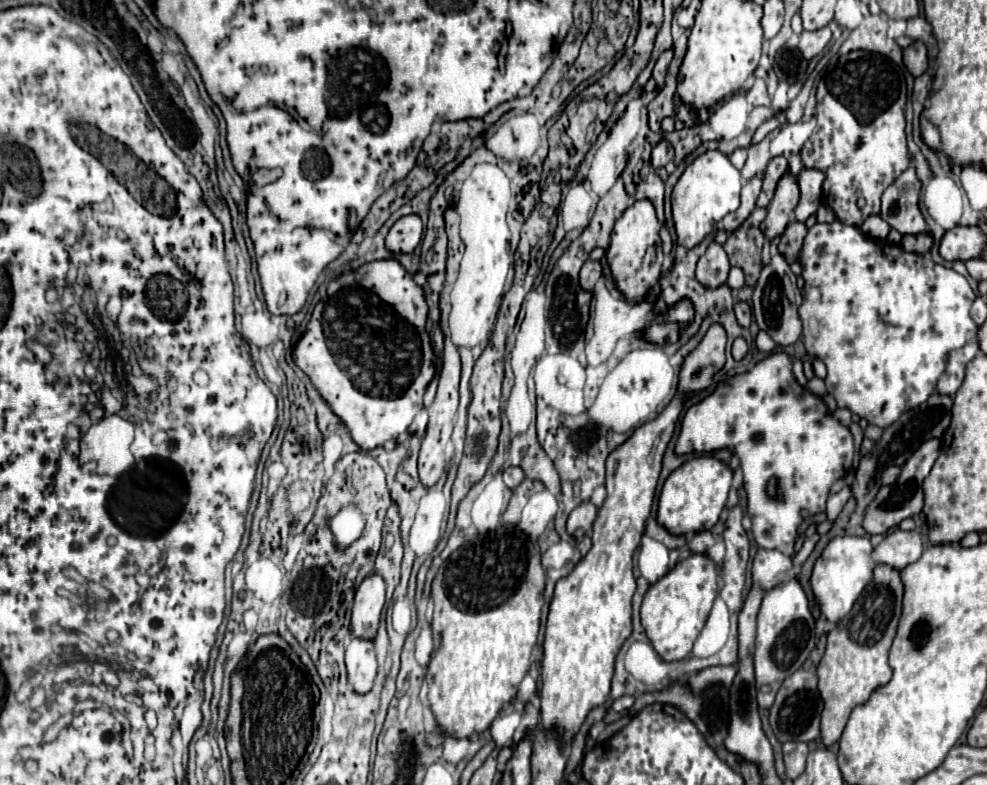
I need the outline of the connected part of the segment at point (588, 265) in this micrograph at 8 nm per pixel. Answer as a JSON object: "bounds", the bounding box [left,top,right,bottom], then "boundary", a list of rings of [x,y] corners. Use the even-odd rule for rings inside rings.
{"bounds":[580,260,602,290],"boundary":[[[586,260],[582,270],[580,270],[580,284],[582,284],[582,288],[584,290],[592,290],[600,276],[602,276],[602,264],[594,262],[594,260]]]}

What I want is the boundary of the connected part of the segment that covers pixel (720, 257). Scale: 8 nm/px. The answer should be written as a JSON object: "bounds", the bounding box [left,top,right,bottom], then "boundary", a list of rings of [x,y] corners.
{"bounds":[696,242,730,288],"boundary":[[[712,242],[704,252],[704,256],[700,256],[698,260],[696,268],[698,282],[708,288],[716,288],[726,282],[728,272],[730,272],[730,262],[724,248],[718,242]]]}

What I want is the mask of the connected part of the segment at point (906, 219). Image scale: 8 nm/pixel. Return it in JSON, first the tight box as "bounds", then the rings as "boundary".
{"bounds":[882,166,926,234],"boundary":[[[910,166],[882,194],[882,218],[900,234],[926,232],[926,220],[920,210],[922,182]]]}

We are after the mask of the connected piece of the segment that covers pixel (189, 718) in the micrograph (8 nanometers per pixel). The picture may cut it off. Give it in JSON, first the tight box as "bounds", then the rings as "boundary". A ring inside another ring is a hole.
{"bounds":[178,700,203,744],"boundary":[[[192,700],[190,705],[184,708],[184,713],[179,721],[178,727],[184,744],[188,744],[188,742],[192,740],[194,732],[196,732],[196,730],[200,728],[200,724],[202,724],[203,715],[200,704],[202,704],[202,700],[200,700],[200,702]]]}

